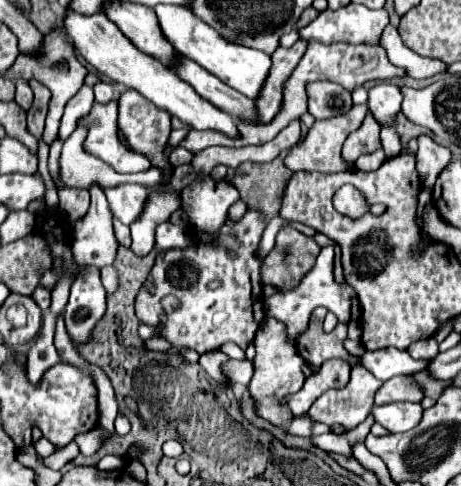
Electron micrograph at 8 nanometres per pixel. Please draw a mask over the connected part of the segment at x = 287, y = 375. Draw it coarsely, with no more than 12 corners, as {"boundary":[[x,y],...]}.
{"boundary":[[267,316],[255,336],[249,394],[257,416],[285,426],[303,358]]}

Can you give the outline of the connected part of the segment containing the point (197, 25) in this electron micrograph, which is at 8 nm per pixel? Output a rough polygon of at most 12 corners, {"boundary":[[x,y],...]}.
{"boundary":[[157,4],[163,36],[253,100],[269,54],[227,42],[189,8]]}

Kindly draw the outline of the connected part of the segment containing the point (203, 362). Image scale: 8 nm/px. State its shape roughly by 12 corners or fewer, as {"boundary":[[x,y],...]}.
{"boundary":[[220,350],[201,355],[199,364],[225,382],[219,368],[229,357]]}

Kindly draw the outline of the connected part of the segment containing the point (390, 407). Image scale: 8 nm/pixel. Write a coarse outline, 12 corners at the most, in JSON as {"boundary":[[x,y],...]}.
{"boundary":[[413,402],[375,406],[375,420],[389,432],[407,432],[421,422]]}

